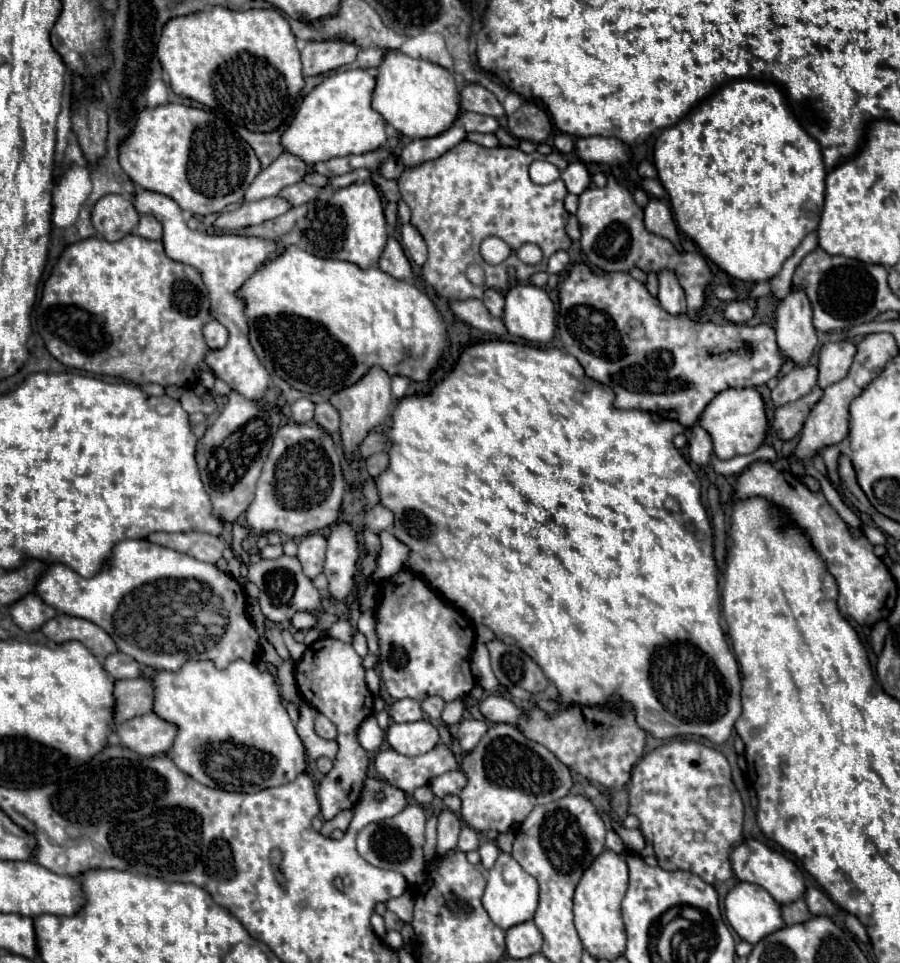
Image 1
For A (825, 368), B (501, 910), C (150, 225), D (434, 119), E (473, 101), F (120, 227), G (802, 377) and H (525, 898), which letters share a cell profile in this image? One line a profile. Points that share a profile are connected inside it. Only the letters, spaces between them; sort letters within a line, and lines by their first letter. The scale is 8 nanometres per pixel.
A
B H
C
D
E
F
G

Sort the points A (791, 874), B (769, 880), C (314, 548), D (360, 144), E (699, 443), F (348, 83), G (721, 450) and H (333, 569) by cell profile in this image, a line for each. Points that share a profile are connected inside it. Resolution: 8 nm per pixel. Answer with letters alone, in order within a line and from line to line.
A B
C
D F
E
G
H

